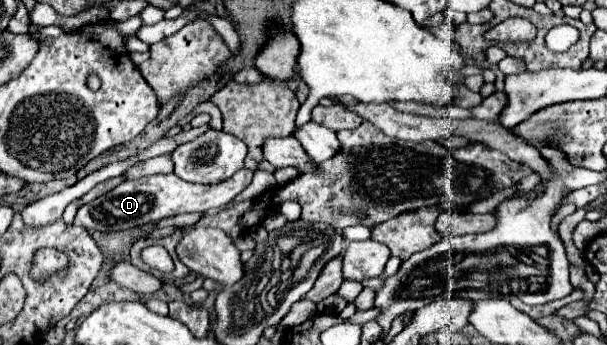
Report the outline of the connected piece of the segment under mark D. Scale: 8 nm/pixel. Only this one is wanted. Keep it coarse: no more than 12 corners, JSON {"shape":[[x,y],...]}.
{"shape":[[254,171],[218,185],[170,175],[124,181],[74,225],[118,231],[224,207]]}

